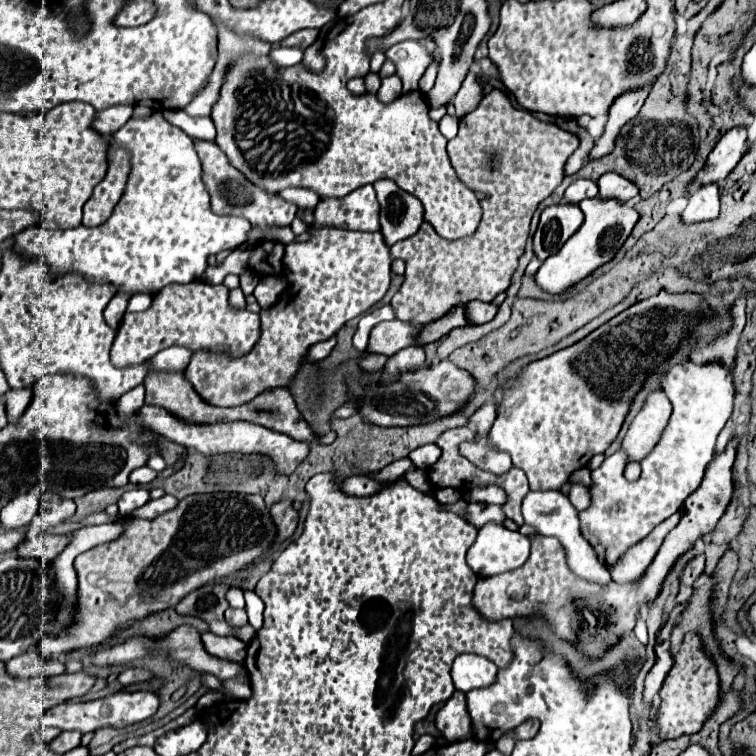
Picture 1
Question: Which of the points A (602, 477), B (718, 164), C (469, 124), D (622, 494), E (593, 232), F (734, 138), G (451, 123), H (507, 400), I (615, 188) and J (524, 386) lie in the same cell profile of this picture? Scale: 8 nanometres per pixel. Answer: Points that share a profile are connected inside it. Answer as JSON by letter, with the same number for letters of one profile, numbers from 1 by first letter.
{"A":1,"B":2,"C":3,"D":1,"E":4,"F":2,"G":5,"H":6,"I":7,"J":6}

